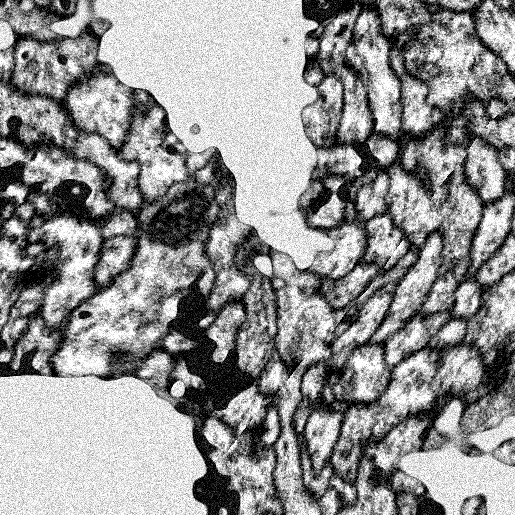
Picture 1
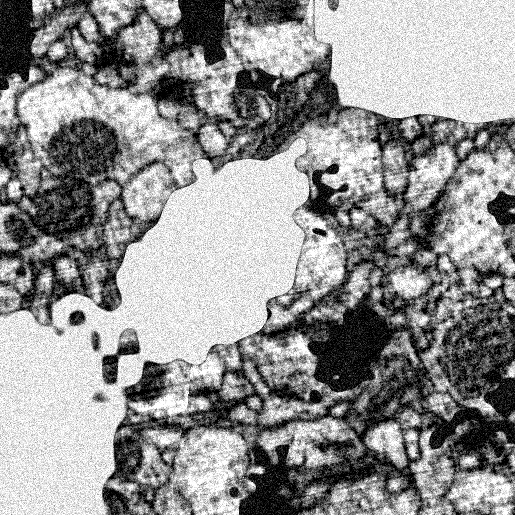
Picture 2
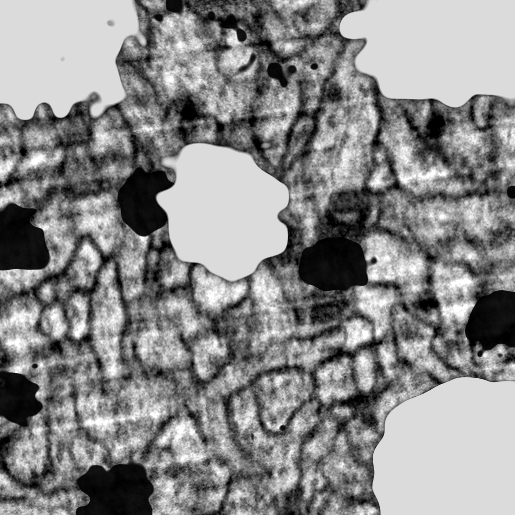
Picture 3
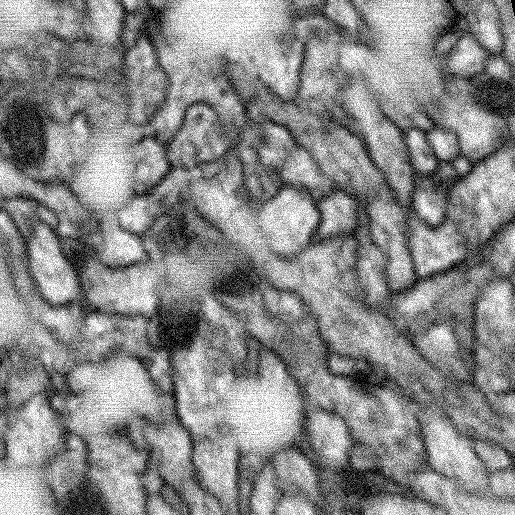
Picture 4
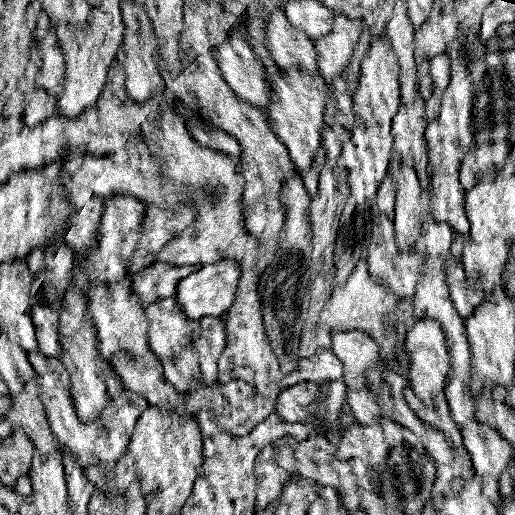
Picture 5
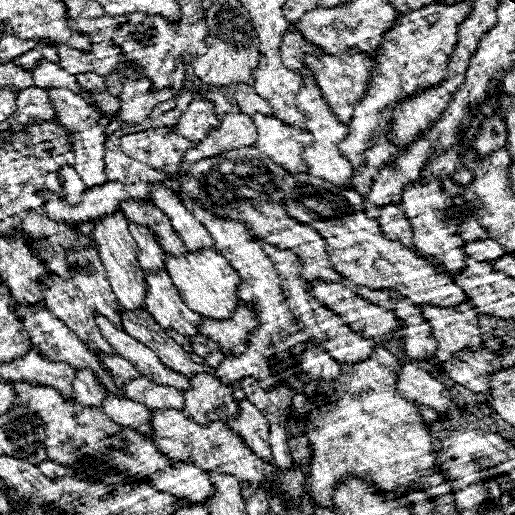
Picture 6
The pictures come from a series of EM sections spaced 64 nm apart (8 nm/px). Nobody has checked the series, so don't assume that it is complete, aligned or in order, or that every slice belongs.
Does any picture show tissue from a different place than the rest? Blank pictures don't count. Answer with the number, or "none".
2

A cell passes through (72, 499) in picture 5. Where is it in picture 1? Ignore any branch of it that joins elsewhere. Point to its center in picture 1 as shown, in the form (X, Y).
(483, 170)

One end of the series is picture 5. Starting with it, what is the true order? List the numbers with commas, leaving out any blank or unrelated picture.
5, 4, 3, 1, 6

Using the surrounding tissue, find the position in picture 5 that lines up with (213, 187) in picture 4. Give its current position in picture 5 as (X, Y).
(250, 357)

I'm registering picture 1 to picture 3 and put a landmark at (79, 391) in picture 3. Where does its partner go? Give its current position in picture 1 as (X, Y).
(472, 232)

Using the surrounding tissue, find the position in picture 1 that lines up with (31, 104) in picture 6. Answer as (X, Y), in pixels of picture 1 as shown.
(400, 0)

